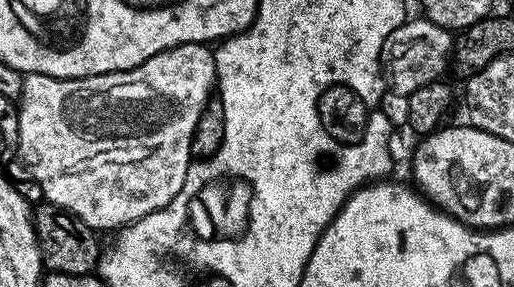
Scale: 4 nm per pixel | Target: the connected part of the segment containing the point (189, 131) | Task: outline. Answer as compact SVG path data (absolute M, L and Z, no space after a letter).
M183 42L180 46L150 56L150 60L138 64L133 70L119 70L113 74L99 74L89 78L55 78L45 74L25 74L22 92L18 99L20 112L18 153L20 153L21 160L28 165L29 172L32 173L29 174L31 181L39 184L45 199L51 205L67 210L73 218L82 220L94 231L119 231L125 226L132 225L140 218L145 218L147 214L161 210L163 206L170 204L170 200L174 200L174 196L178 196L178 192L186 180L186 172L191 162L191 140L195 128L198 127L198 116L202 116L208 99L213 97L217 82L216 55L202 42Z

